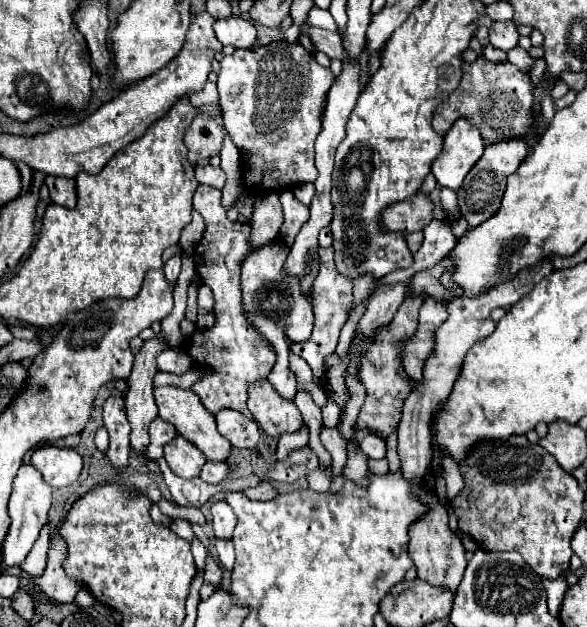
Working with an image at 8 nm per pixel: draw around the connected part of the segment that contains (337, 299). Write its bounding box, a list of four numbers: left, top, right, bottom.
[292,249,354,383]

